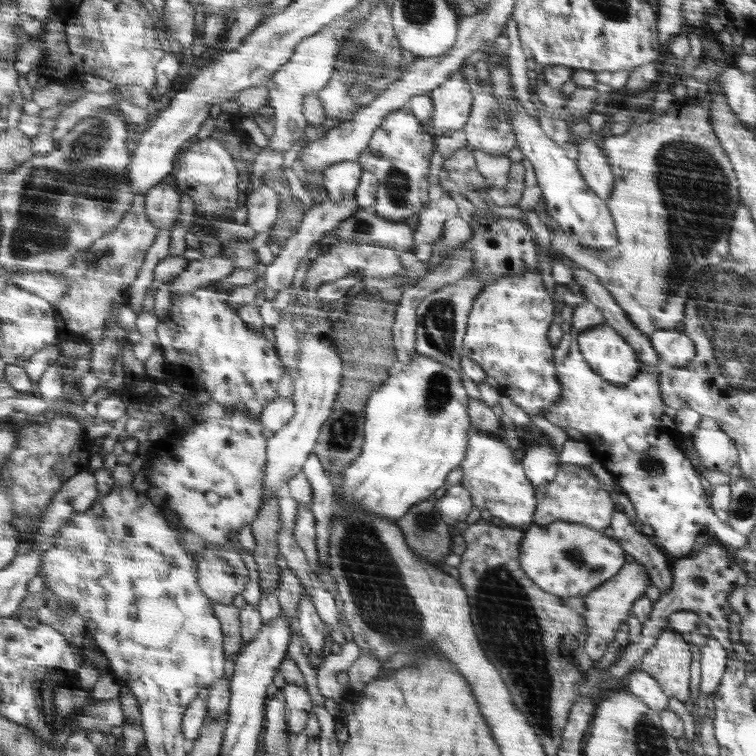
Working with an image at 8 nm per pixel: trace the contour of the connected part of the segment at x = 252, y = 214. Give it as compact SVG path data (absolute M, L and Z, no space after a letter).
M262 180L262 186L252 187L245 204L248 226L257 233L271 230L278 218L278 201L278 192L266 180Z

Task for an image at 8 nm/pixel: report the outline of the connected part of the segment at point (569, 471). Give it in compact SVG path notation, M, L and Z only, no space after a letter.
M561 464L556 476L550 482L536 488L536 491L538 510L535 514L535 523L538 527L546 527L557 521L567 521L603 532L611 526L614 514L623 511L614 490L606 489L602 481L598 481L596 475L583 465Z

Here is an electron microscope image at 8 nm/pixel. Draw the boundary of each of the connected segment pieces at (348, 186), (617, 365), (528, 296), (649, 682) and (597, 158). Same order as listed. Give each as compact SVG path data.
M359 160L332 164L323 171L323 184L330 199L355 199L356 189L363 173Z
M600 324L576 336L585 360L602 378L615 384L633 382L640 372L640 358L633 346L612 326Z
M524 272L522 275L506 275L486 286L476 295L473 308L468 315L466 334L463 340L463 354L480 365L490 378L496 380L497 390L503 396L512 398L530 416L544 416L562 394L562 385L556 375L552 360L554 348L548 344L548 328L554 318L554 304L542 286L538 272Z
M634 670L627 676L628 684L626 690L638 696L642 702L651 709L661 711L668 708L668 696L664 694L656 678L652 678L650 673Z
M591 137L582 138L577 146L579 154L575 162L585 181L602 199L608 200L614 190L614 175L602 148Z

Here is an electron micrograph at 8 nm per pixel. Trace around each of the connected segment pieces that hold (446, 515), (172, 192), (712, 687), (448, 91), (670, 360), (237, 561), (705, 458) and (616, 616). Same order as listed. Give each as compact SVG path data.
M462 483L447 487L446 495L435 504L446 523L457 527L465 525L465 518L472 509L470 489Z
M166 178L148 193L148 214L160 229L172 230L180 218L181 191Z
M712 636L708 637L706 645L700 648L701 681L698 698L708 698L721 684L725 674L728 656L722 647Z
M462 69L452 72L446 83L440 84L428 93L434 106L432 121L428 128L436 137L463 129L469 122L470 109L473 108L473 94L469 90Z
M681 328L660 329L649 336L665 367L683 367L697 354L696 344Z
M234 544L226 550L212 548L210 552L210 556L198 554L199 584L212 600L234 604L234 597L242 594L249 582L246 562L242 561Z
M702 416L691 437L693 448L706 468L728 473L738 462L738 449L734 440L720 428L716 419Z
M638 562L626 563L620 573L610 578L604 585L598 586L592 593L586 594L583 604L586 605L584 629L588 629L589 637L583 643L583 649L593 661L598 661L604 654L608 644L615 640L618 627L624 623L632 613L634 602L645 596L650 586L651 576L647 574L647 568Z

